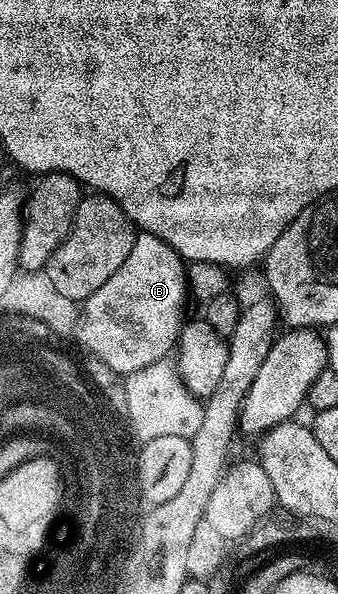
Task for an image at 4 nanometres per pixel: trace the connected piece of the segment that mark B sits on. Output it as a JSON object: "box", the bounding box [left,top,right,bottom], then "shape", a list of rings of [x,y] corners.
{"box":[78,233,190,376],"shape":[[[141,233],[122,267],[98,288],[98,292],[85,299],[82,306],[84,322],[78,330],[78,338],[87,353],[104,362],[117,375],[127,376],[165,361],[175,351],[186,325],[184,305],[187,302],[190,302],[190,291],[185,259],[152,234]]]}

